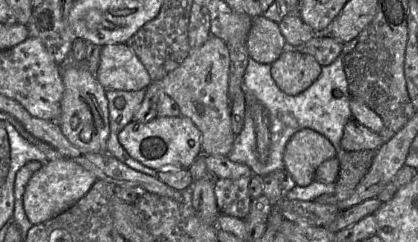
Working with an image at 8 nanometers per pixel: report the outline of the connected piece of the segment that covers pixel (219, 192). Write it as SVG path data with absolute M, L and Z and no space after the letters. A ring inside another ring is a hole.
M251 176L237 179L219 178L215 182L214 193L222 214L245 219L249 214L251 196L249 183Z

